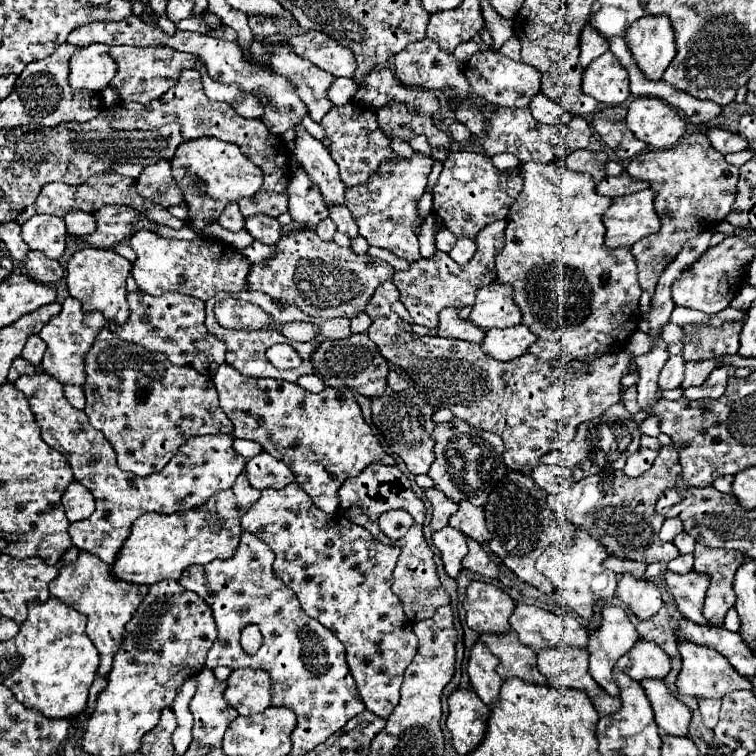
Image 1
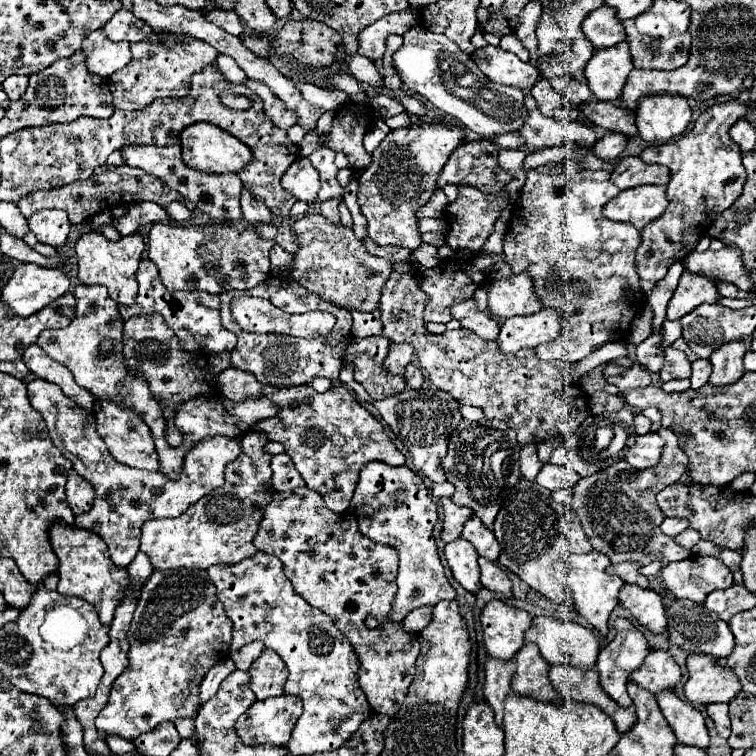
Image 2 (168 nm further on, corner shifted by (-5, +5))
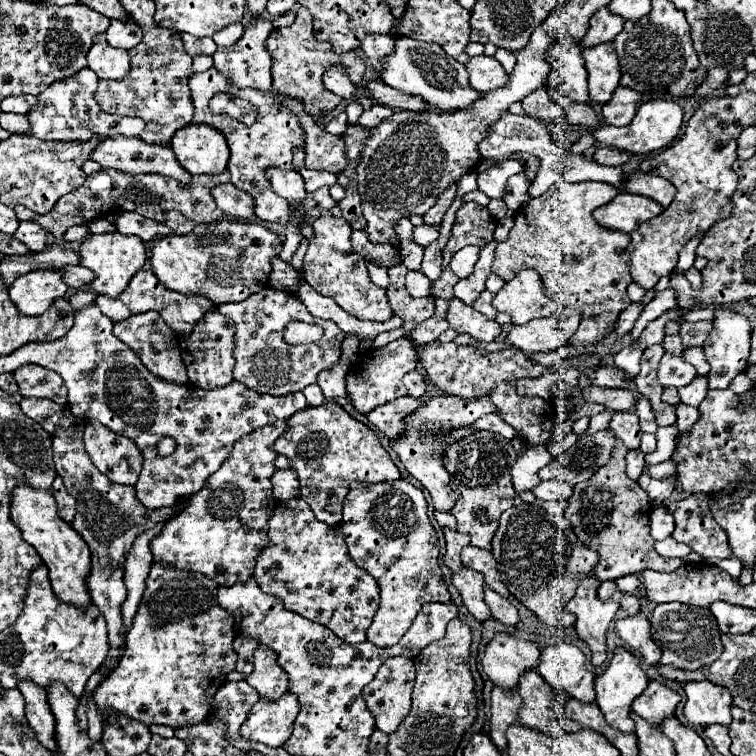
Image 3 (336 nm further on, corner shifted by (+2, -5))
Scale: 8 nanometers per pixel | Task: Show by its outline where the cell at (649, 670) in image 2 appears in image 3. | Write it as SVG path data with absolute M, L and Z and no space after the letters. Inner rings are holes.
M649 682L643 696L633 702L633 712L645 718L653 726L661 726L661 722L669 716L675 716L675 708L681 696L671 688L663 686L661 682Z

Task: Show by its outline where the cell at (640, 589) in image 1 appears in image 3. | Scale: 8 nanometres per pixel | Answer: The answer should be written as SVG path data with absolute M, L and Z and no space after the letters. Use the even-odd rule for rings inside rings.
M643 614L623 616L615 622L617 636L643 656L645 664L657 664L661 658L661 648L651 640L649 620Z

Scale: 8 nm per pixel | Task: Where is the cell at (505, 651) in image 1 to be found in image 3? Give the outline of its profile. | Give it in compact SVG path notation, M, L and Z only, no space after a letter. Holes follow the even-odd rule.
M529 670L521 676L517 688L523 698L519 708L519 724L543 734L559 736L563 732L559 726L563 716L557 716L557 696L549 684L535 670Z

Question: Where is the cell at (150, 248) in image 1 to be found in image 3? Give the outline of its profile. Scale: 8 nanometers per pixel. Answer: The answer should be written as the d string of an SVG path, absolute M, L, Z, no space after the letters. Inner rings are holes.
M217 220L213 224L201 224L193 228L193 232L177 236L165 236L159 240L153 240L151 244L151 266L153 274L165 284L169 290L181 292L181 294L197 294L209 298L215 306L227 304L227 302L243 302L251 294L263 290L269 282L271 272L271 260L281 252L281 238L271 232L269 228L257 224L257 222L241 222L241 220Z

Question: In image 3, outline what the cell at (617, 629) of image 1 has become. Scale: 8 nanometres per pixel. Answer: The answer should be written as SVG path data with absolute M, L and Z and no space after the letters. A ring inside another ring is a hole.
M617 648L607 670L595 678L595 690L597 690L597 706L601 708L605 720L609 726L613 726L615 730L621 730L621 732L633 732L633 720L631 720L631 704L637 696L643 694L643 690L647 688L649 684L649 678L647 674L639 668L639 660L623 650L623 648Z

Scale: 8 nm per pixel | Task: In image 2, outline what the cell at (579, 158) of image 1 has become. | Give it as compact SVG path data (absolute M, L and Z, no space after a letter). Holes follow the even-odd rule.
M606 134L592 146L592 154L600 160L614 160L624 150L626 140L628 138L624 138L624 134Z

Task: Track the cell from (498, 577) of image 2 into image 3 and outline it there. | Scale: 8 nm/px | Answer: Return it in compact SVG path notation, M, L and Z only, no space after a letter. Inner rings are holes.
M485 586L485 604L489 606L495 620L499 620L505 626L517 626L519 622L517 608L507 598L497 596L497 592L493 592L489 586Z

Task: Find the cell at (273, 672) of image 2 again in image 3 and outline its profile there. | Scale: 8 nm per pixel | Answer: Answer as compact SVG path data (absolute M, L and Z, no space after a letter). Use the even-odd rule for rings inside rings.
M257 646L255 650L255 670L249 674L247 682L259 692L261 698L277 700L287 690L287 674L277 664L277 656L271 648Z

